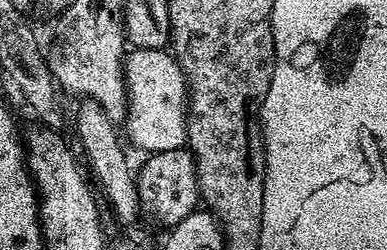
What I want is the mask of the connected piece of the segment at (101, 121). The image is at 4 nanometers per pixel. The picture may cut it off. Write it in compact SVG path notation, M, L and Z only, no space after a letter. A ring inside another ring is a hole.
M94 100L79 102L76 113L76 133L86 153L95 177L98 179L107 201L115 215L122 221L134 221L140 217L138 184L134 169L120 143L118 133L107 113L107 108Z

